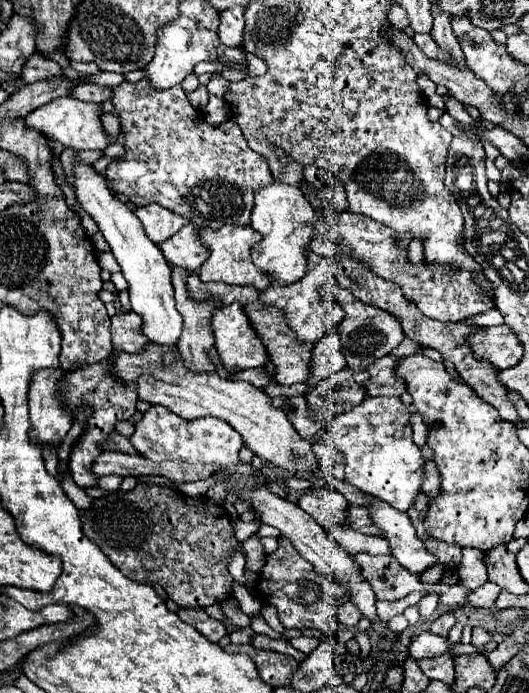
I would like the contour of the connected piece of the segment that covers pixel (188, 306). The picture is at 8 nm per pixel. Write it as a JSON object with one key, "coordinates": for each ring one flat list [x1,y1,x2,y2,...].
{"coordinates":[[180,268,172,270,172,284,174,284,174,290,176,290,176,308,184,318,184,332,182,332,182,338,178,342,178,352,184,360,184,366,190,372,216,372,216,366,210,360,210,350,214,348,214,336,212,336,212,330,210,330,210,318,212,318,214,304,212,304,212,300,196,302,188,296,186,280,184,280,188,274,190,274,188,270,184,270,184,272]]}

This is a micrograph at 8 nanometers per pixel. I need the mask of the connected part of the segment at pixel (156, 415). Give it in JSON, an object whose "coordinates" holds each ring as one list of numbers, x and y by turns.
{"coordinates":[[150,406,150,410,144,412,144,418,136,424,136,432,130,436,130,442,142,456,154,462,182,460,192,464,216,462,224,466,234,466,238,462,242,436,238,436,238,432,230,428,230,424,214,416,204,416,198,420,182,420,180,416,174,416,174,412,170,412,168,408]]}

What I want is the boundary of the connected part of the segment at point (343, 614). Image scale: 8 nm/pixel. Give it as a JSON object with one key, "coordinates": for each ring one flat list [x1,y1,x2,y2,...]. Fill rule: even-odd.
{"coordinates":[[350,604,338,606,338,622,342,628,354,628,360,620,360,612,356,608,350,608]]}

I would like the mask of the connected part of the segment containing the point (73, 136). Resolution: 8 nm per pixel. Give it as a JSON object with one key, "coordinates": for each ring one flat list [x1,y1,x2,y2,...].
{"coordinates":[[62,96,58,100,52,100,40,108,36,108,34,112,30,112,30,116,26,116,26,126,32,130,38,130,40,134,52,138,54,142,62,144,64,148,70,150,104,150,110,144,110,138,104,134,104,128,100,124,100,114,102,108,98,104,88,104,88,102,80,102,72,96]]}

